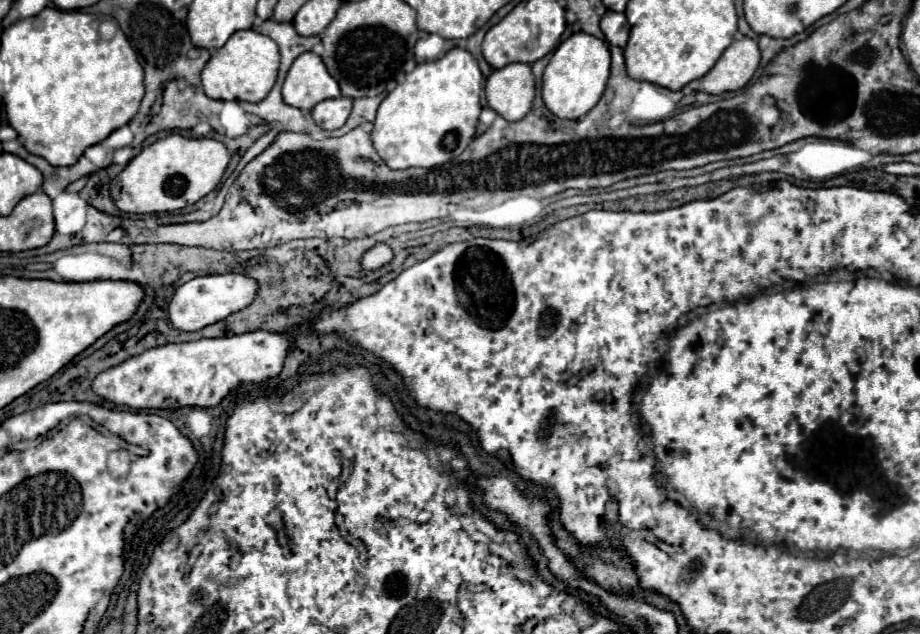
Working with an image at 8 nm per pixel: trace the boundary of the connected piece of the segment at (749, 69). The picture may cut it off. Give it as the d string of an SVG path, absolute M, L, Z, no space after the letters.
M738 37L716 61L716 65L700 79L694 79L688 87L710 95L726 91L740 91L760 65L760 49L754 39Z

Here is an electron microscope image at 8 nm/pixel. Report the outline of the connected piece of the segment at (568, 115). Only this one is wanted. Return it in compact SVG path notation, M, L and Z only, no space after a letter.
M574 33L558 45L550 63L544 69L542 79L544 105L560 119L580 119L600 101L606 89L608 75L610 75L610 51L606 43L588 33Z

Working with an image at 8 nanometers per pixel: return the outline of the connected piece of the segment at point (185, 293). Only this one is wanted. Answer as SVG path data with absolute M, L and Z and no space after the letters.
M224 273L224 275L194 277L176 289L168 307L168 317L170 323L180 331L198 331L202 327L226 319L232 313L242 311L256 299L256 295L258 295L258 281L246 275Z

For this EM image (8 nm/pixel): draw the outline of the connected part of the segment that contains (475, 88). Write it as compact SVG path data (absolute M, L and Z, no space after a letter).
M450 49L444 57L420 63L412 73L406 75L406 81L400 83L388 97L380 103L374 131L372 131L372 143L382 161L390 169L408 169L408 167L436 167L446 161L452 161L458 157L466 147L468 141L476 133L478 115L480 115L480 91L482 91L482 73L476 59L466 49Z

